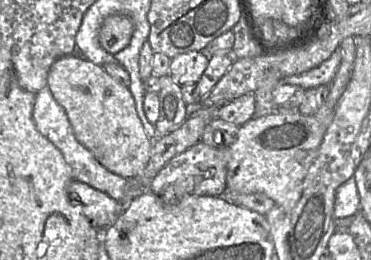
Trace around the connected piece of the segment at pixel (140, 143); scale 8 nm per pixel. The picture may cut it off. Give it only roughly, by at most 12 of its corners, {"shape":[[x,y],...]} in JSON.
{"shape":[[76,55],[47,85],[76,139],[126,179],[154,140],[128,87]]}

